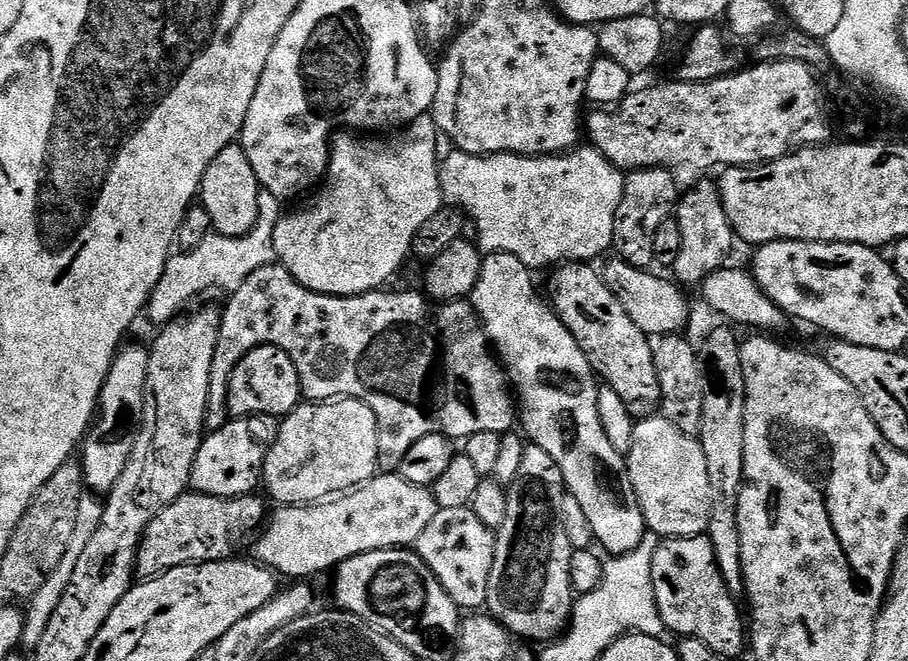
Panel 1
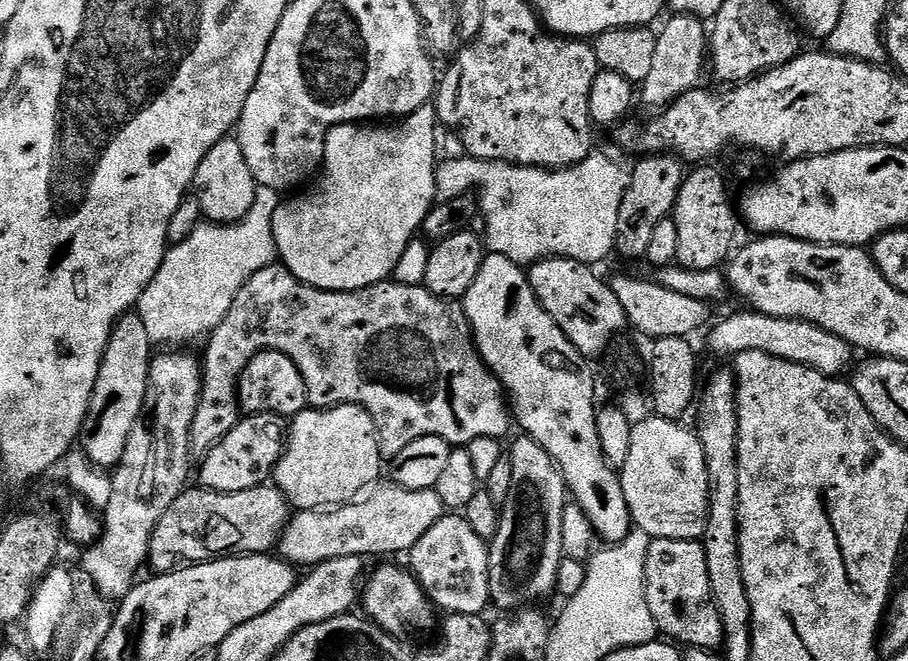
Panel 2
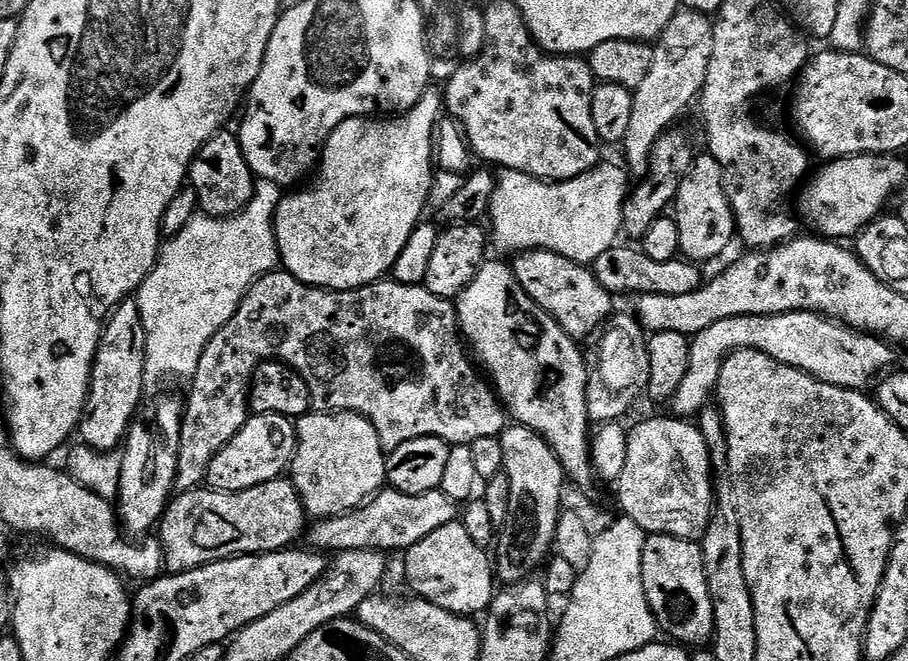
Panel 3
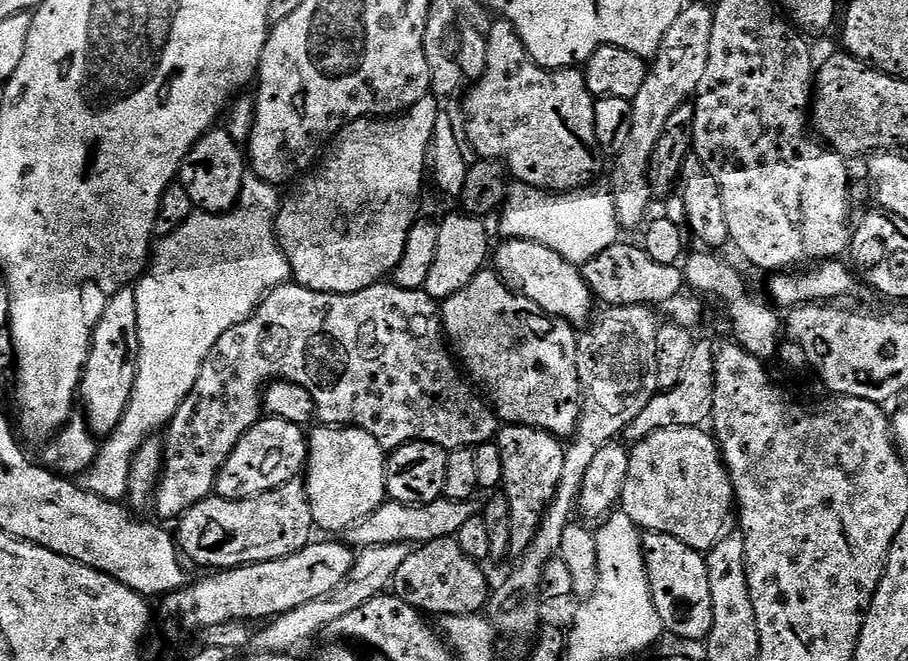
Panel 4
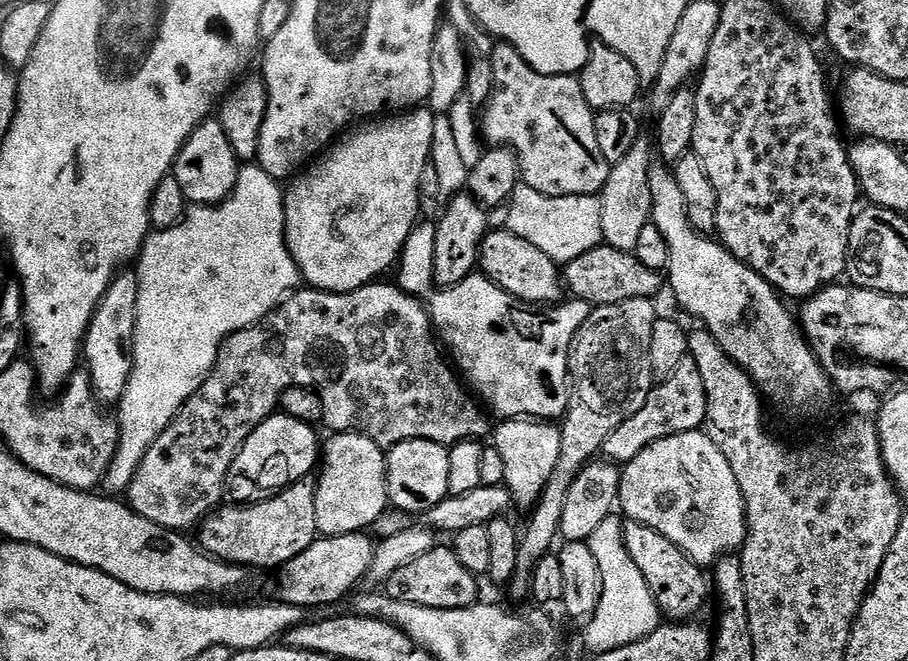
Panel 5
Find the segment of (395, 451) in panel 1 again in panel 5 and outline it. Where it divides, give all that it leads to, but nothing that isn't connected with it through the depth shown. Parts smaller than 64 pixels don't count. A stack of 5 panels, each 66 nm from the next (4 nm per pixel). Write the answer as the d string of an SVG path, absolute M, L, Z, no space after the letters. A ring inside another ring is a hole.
M373 282L353 292L322 292L319 290L307 290L308 292L304 292L305 290L297 290L279 308L274 309L268 315L267 320L256 324L252 328L235 332L233 336L226 337L224 339L224 345L220 347L220 357L216 359L216 366L212 375L185 402L182 411L172 419L171 426L149 446L148 452L144 456L144 461L140 464L140 468L136 472L136 477L132 479L131 491L133 493L140 492L141 496L141 505L139 504L138 508L140 515L151 518L158 525L176 526L176 523L180 520L180 516L188 515L203 518L209 512L213 511L223 501L220 499L225 499L228 471L234 462L234 458L238 458L242 446L250 438L250 434L254 434L254 430L261 422L279 409L282 394L292 387L315 388L319 391L320 401L324 407L323 423L325 425L329 424L332 430L336 432L363 432L365 436L369 436L371 440L385 450L392 448L398 442L406 442L407 440L433 440L439 444L451 446L460 443L461 440L479 441L481 438L484 438L480 436L486 435L487 432L489 435L489 413L477 403L473 393L461 383L457 373L454 371L453 365L447 359L444 361L440 357L441 345L434 335L434 325L429 309L417 297L408 295L407 292L402 291L395 283L384 283Z

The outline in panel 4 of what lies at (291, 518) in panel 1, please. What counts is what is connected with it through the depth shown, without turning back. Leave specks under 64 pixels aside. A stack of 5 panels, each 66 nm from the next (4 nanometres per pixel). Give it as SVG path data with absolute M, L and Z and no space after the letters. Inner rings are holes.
M441 498L429 504L399 504L397 500L388 500L380 504L374 514L370 514L360 523L343 533L343 543L359 550L370 546L387 544L407 544L419 546L429 544L432 540L441 540L447 536L455 537L458 530L471 516L477 515L475 503L467 500L449 500Z

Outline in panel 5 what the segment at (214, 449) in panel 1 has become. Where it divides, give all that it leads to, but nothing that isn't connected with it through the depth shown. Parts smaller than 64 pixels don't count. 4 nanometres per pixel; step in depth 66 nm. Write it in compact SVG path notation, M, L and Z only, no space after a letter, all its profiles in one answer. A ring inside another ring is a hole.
M283 414L267 416L254 430L254 434L250 434L238 458L234 458L228 471L227 495L233 496L237 505L247 506L311 477L308 475L311 472L313 475L322 456L322 440L316 437L316 431L313 425L298 422L298 418Z

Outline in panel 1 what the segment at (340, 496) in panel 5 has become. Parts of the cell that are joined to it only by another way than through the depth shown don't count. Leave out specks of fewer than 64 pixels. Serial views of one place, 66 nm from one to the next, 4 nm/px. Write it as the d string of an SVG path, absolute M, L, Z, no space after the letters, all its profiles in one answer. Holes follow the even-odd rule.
M337 398L327 402L302 402L280 420L278 438L266 454L263 487L268 487L269 494L280 506L319 504L337 494L355 490L377 475L381 439L374 410L370 410L370 406L361 400Z

